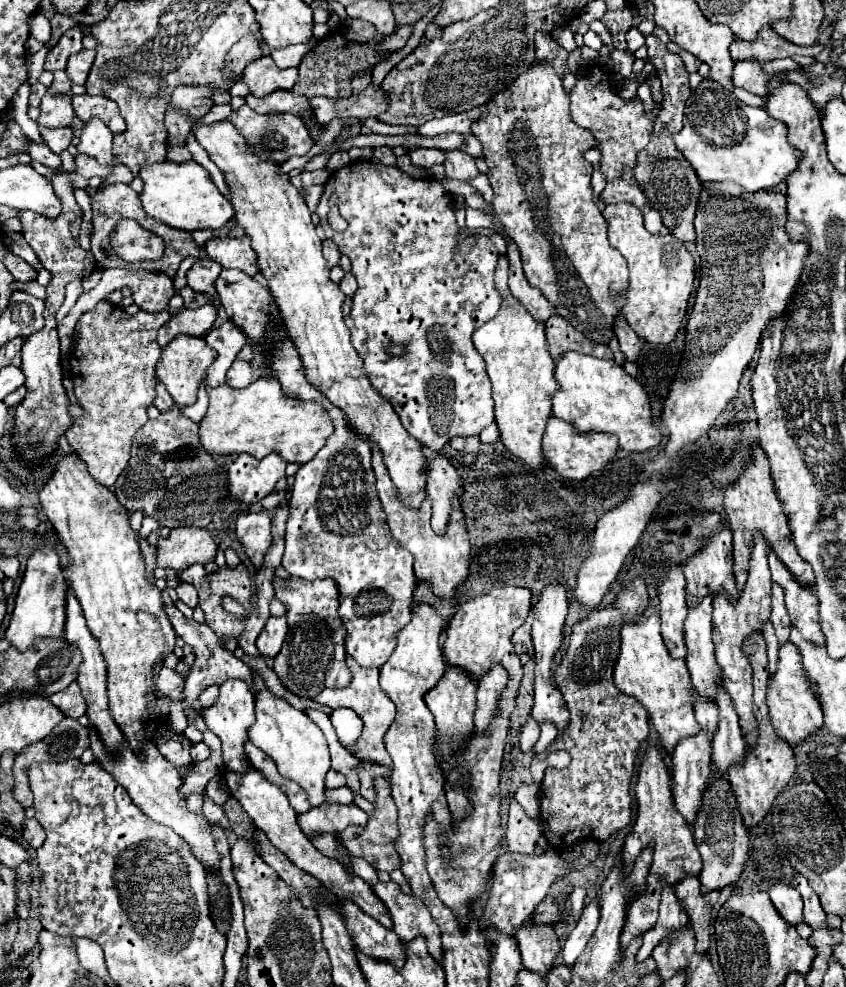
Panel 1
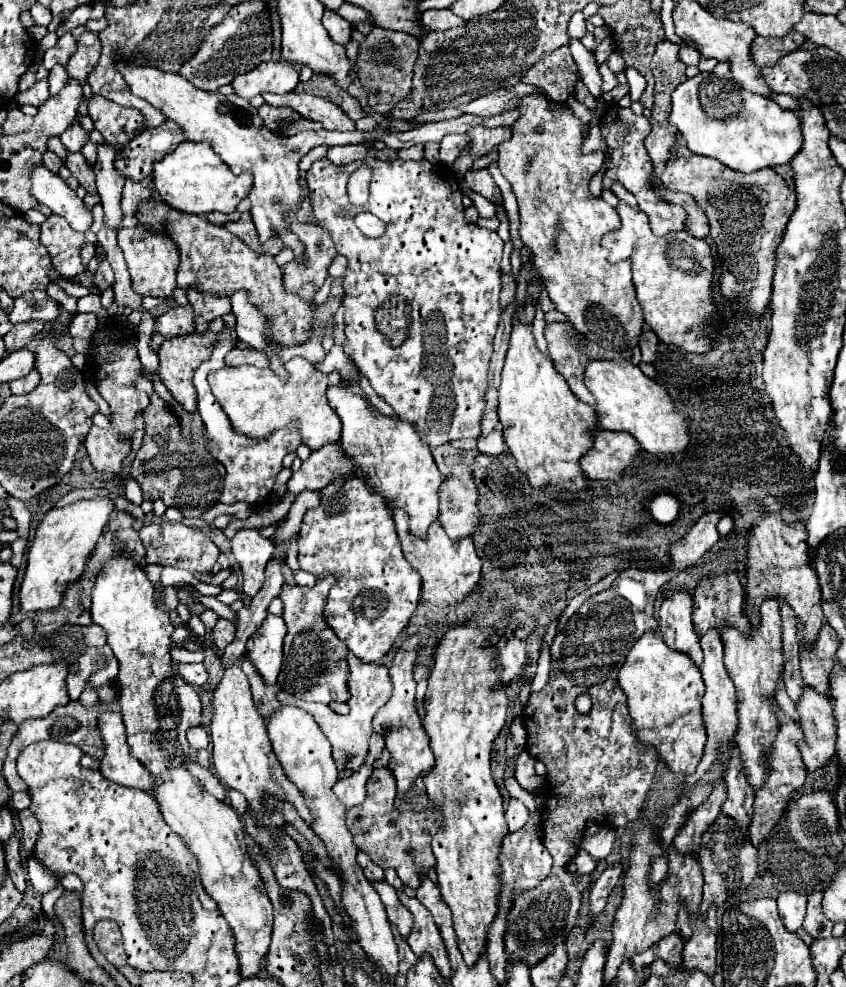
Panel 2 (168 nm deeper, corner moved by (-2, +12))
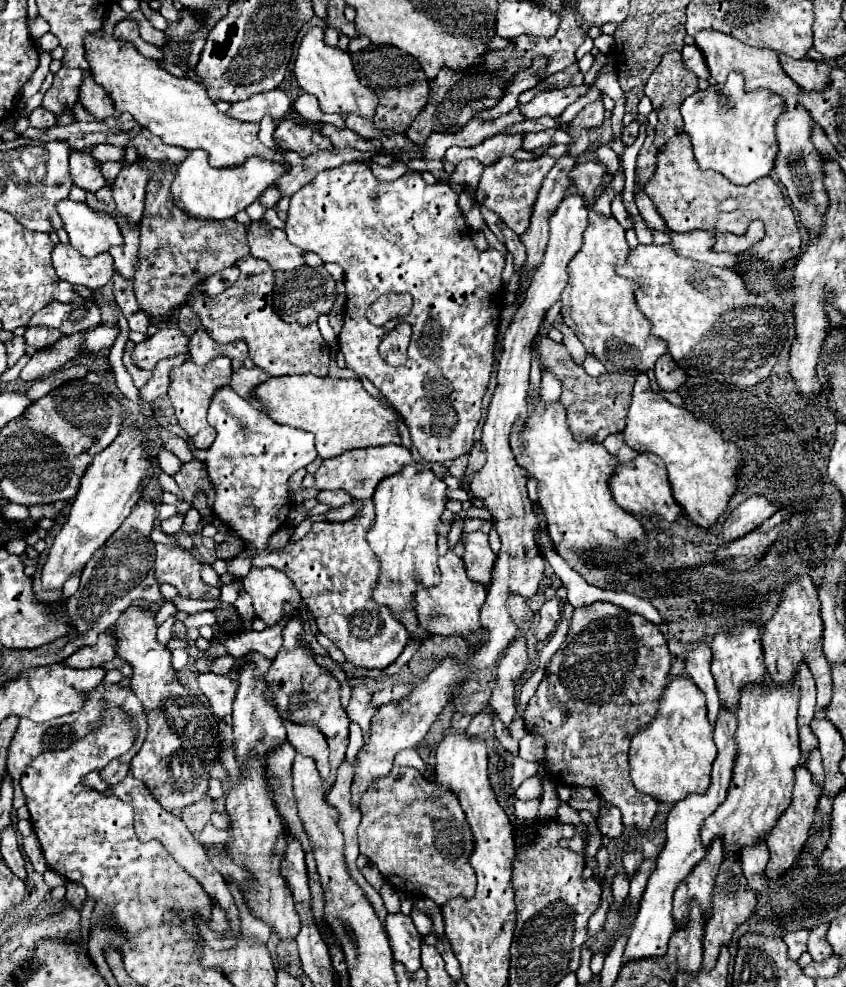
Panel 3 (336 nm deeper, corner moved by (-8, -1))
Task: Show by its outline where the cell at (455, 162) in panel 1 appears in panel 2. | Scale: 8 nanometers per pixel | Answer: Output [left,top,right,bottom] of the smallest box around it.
[464,168,502,204]

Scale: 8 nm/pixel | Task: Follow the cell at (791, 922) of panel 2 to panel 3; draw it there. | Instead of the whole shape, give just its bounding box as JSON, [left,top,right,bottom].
[784,929,808,961]

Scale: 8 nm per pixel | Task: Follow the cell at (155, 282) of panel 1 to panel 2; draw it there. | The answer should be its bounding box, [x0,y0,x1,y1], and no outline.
[118,226,180,298]

